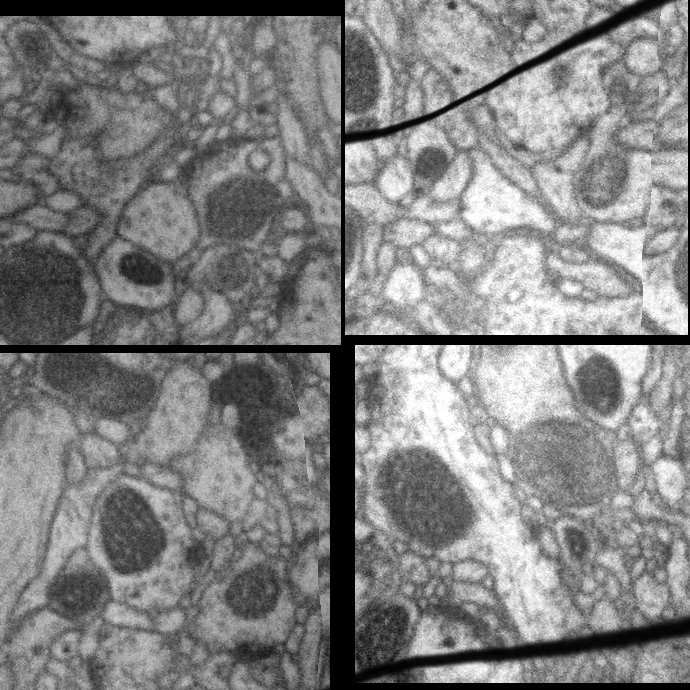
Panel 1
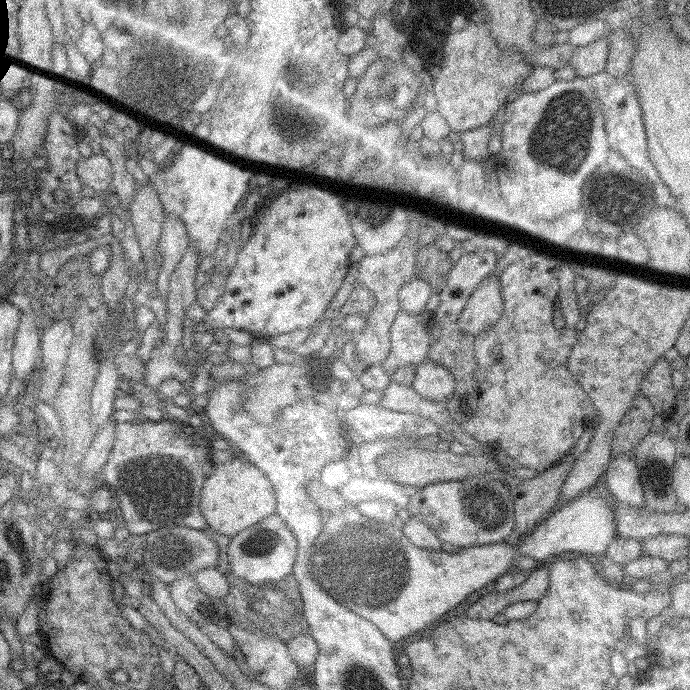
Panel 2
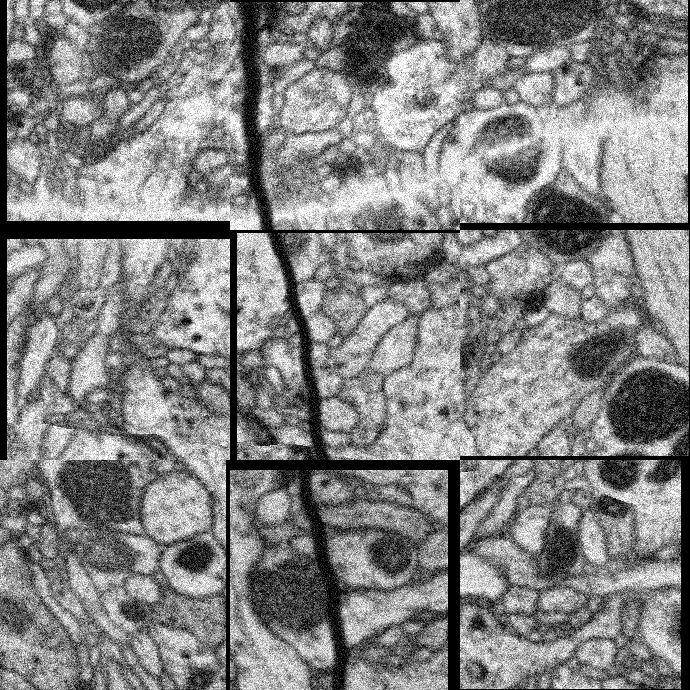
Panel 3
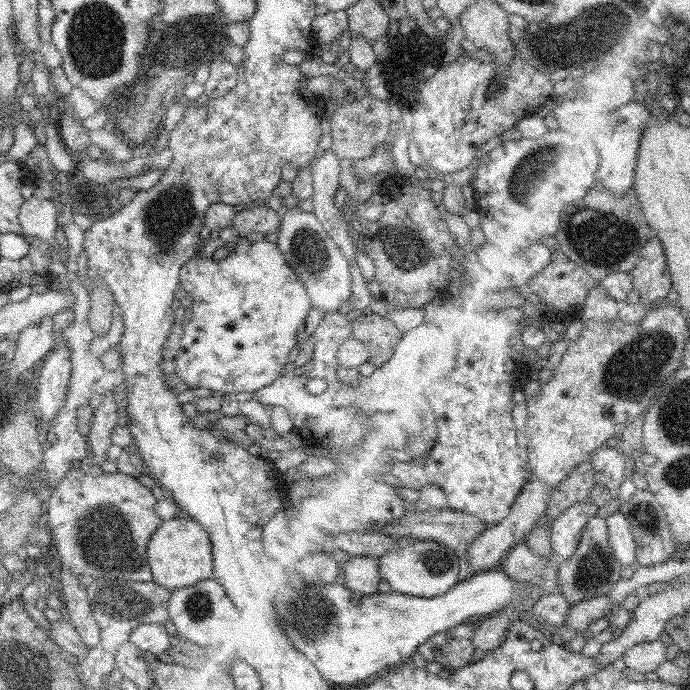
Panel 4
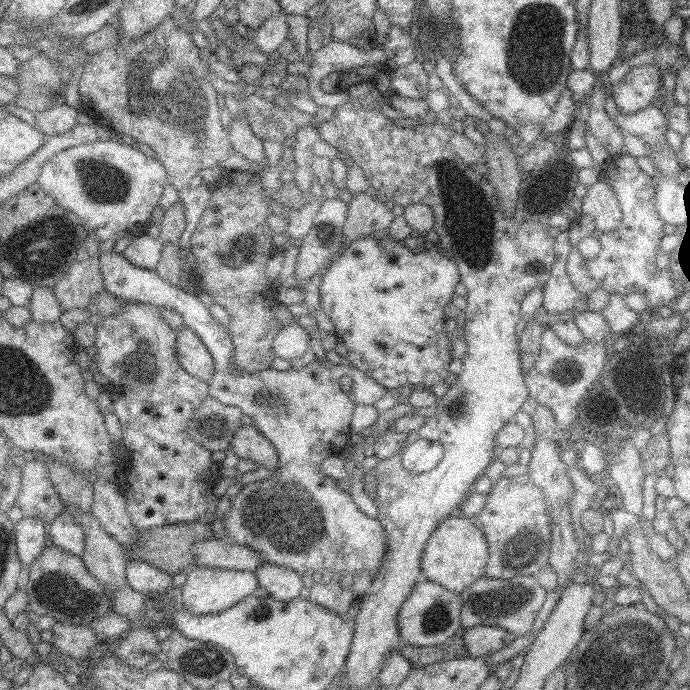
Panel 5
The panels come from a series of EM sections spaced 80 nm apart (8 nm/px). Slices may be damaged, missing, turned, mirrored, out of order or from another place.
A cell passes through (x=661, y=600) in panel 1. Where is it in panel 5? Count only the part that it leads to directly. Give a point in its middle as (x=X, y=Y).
(x=600, y=203)

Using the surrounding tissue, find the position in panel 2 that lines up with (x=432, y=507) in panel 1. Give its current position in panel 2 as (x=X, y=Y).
(x=299, y=119)

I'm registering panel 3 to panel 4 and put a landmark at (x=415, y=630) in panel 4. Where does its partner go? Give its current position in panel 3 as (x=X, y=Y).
(x=365, y=623)

